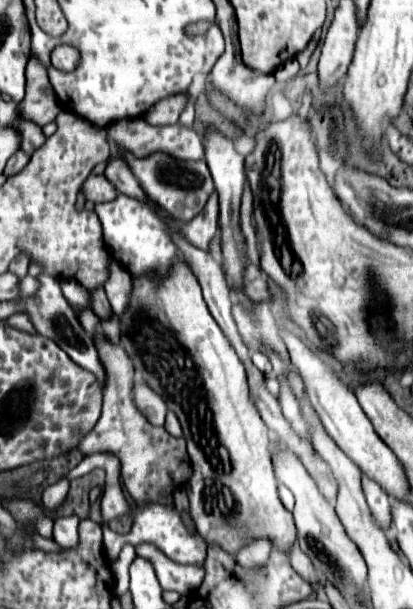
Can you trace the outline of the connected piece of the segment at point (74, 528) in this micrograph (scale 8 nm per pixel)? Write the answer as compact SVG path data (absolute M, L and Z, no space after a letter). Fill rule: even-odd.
M62 516L54 520L54 540L62 548L72 548L78 544L78 516Z

